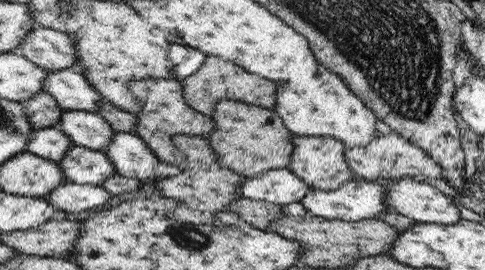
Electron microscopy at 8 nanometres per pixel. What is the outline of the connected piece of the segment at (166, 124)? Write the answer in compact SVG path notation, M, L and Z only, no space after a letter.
M174 79L134 80L129 89L134 98L138 100L142 110L136 113L136 132L160 161L179 169L188 169L188 162L184 152L180 151L173 142L174 135L208 136L214 131L214 120L210 115L194 110L184 101L181 81Z

